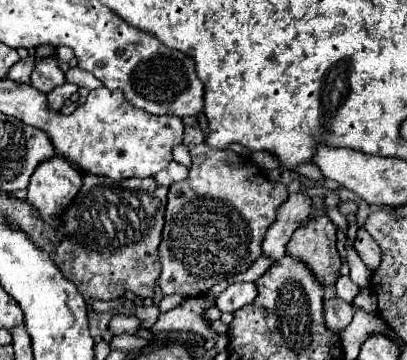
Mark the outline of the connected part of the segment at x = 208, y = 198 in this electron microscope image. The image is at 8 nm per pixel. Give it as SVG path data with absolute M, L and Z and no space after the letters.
M187 125L183 143L191 153L189 177L185 181L173 183L167 195L165 209L165 227L163 241L159 245L161 253L161 277L159 287L165 295L181 295L181 297L203 297L215 283L233 277L235 273L243 273L253 265L255 259L261 257L261 243L267 229L277 219L279 207L289 197L289 191L283 183L269 183L257 165L253 165L247 157L237 155L231 149L225 151L209 151L203 143L201 125Z

